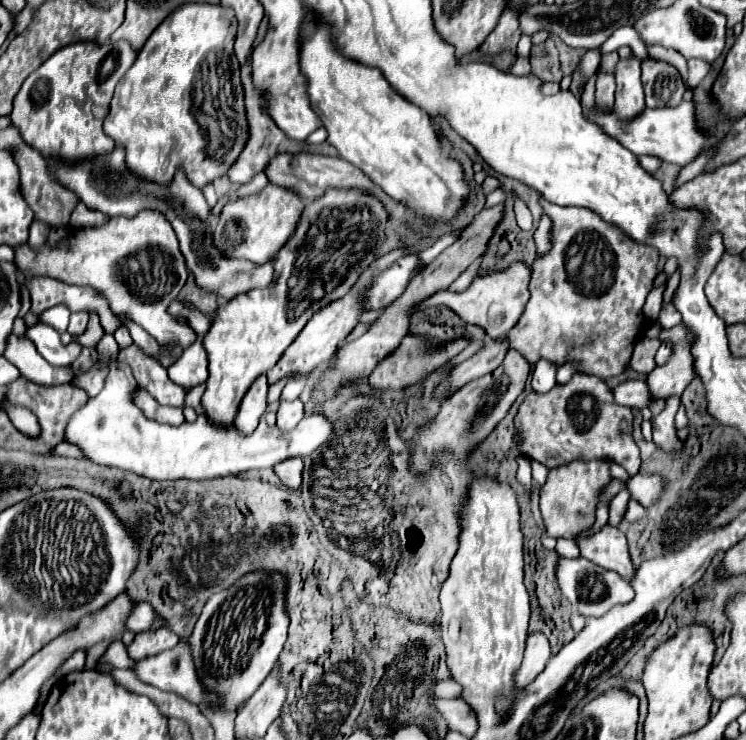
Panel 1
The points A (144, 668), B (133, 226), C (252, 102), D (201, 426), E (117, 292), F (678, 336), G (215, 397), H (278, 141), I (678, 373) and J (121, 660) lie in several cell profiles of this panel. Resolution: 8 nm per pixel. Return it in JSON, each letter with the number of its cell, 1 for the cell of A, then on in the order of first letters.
{"A":1,"B":2,"C":3,"D":4,"E":2,"F":5,"G":6,"H":3,"I":5,"J":7}

